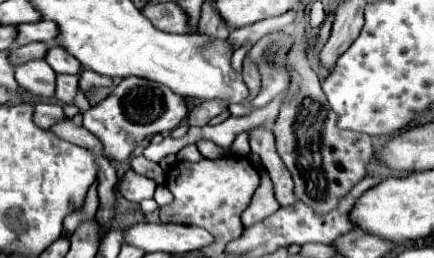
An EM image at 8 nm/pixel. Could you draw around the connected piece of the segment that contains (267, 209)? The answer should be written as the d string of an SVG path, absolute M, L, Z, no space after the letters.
M267 171L262 172L260 174L259 189L257 189L251 205L245 209L241 221L243 221L245 227L251 227L257 221L263 221L269 215L273 215L277 211L277 207L279 207L279 203L277 203L275 195L273 195L273 183L269 179Z

